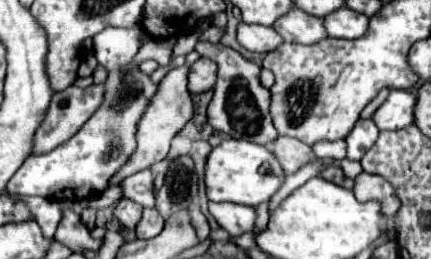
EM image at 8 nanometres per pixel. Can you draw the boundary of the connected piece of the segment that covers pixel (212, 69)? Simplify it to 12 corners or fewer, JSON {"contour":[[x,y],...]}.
{"contour":[[198,58],[190,66],[188,90],[214,88],[216,62]]}

